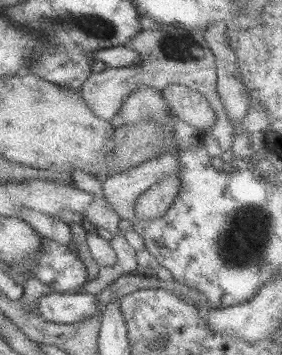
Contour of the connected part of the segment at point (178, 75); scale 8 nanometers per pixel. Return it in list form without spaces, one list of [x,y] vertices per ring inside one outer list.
[[[160,25],[156,31],[140,31],[128,43],[138,56],[138,61],[128,67],[104,68],[91,73],[81,85],[79,92],[82,101],[94,112],[96,117],[110,121],[120,109],[130,91],[145,85],[161,90],[169,83],[179,83],[202,93],[210,101],[212,109],[216,107],[217,75],[212,52],[198,31],[183,31],[177,25]]]

